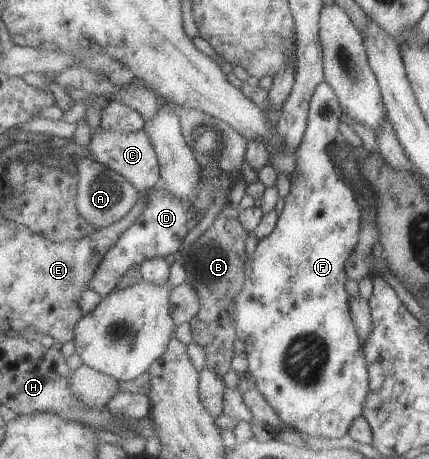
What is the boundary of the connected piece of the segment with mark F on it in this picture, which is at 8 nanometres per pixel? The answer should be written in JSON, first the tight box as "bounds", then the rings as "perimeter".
{"bounds":[235,82,369,438],"perimeter":[[[321,82],[315,89],[310,100],[308,108],[307,130],[302,138],[301,144],[296,148],[297,152],[297,170],[291,176],[291,190],[289,196],[285,198],[283,212],[279,214],[279,220],[276,222],[273,232],[269,236],[258,240],[255,252],[246,258],[244,266],[244,281],[241,292],[235,298],[235,316],[237,322],[236,334],[237,339],[245,342],[245,352],[248,359],[247,371],[256,381],[256,389],[264,396],[265,400],[274,408],[283,424],[287,427],[297,429],[300,432],[306,432],[311,436],[318,438],[343,438],[348,435],[349,426],[355,418],[363,414],[365,398],[369,392],[368,370],[365,362],[365,354],[361,348],[361,340],[357,334],[355,323],[353,322],[349,308],[349,296],[345,282],[347,274],[345,267],[347,259],[352,255],[357,243],[360,242],[361,234],[361,211],[357,202],[357,194],[352,187],[343,180],[343,176],[338,168],[333,164],[332,158],[327,152],[327,146],[332,144],[340,137],[339,118],[342,110],[339,104],[338,96],[332,86],[327,82]]]}

